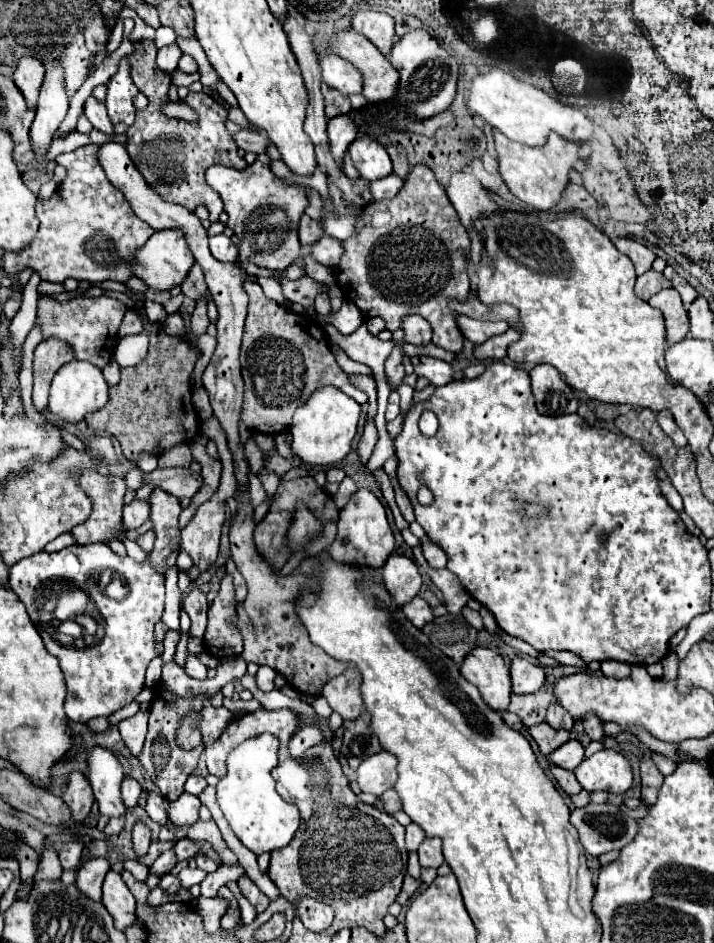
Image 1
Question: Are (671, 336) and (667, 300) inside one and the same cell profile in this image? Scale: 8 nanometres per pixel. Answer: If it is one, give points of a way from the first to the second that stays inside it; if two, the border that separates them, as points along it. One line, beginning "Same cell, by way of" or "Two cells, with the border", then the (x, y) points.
Same cell, by way of (676, 318)

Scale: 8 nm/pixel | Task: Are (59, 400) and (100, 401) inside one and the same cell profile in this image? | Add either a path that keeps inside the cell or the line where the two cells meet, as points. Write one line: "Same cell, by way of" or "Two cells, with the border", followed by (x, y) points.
Same cell, by way of (93, 405)

